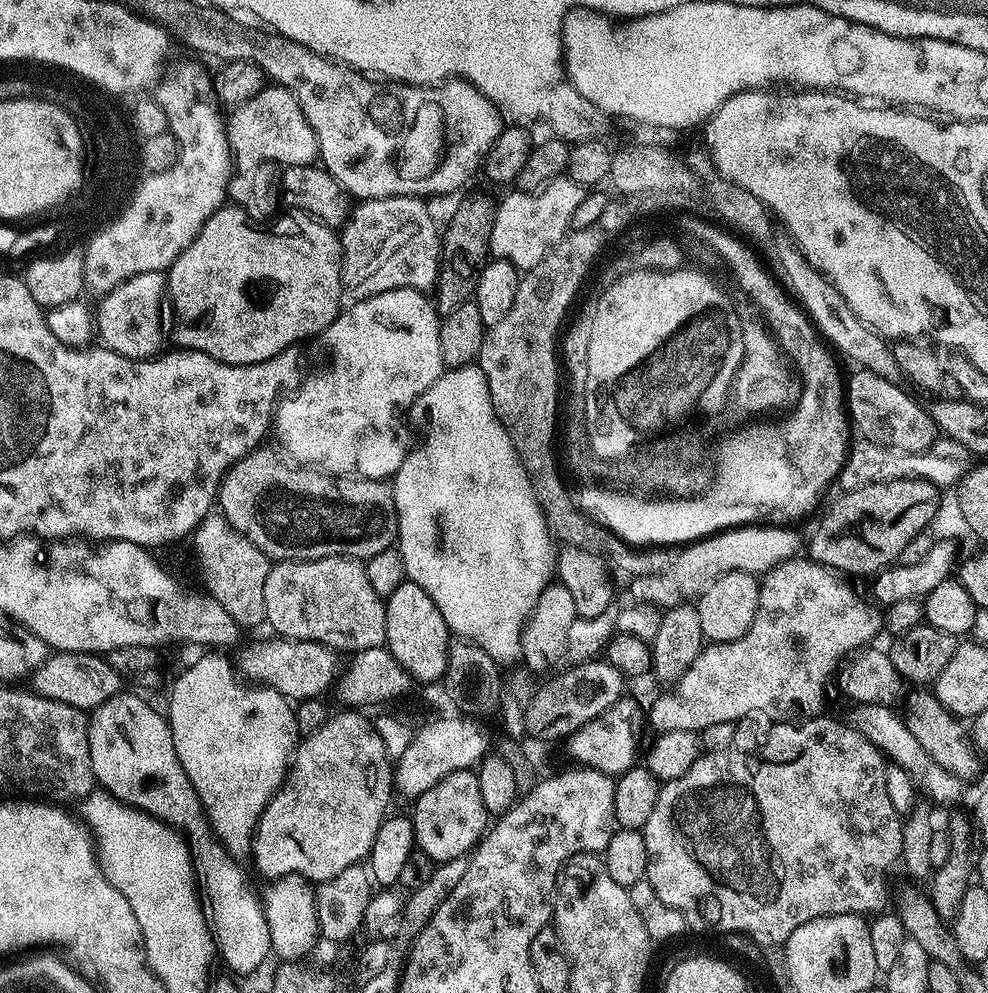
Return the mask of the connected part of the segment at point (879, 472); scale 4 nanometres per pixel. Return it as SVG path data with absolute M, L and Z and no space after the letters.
M863 438L857 439L857 441L857 444L855 441L849 447L848 457L844 459L844 465L838 477L841 493L853 492L862 486L881 484L891 480L925 480L937 490L955 489L970 471L968 451L958 442L947 438L937 439L931 448L926 448L923 452L902 450L898 446L879 444Z

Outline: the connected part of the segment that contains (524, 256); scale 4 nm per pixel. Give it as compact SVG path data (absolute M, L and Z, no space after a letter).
M570 178L551 180L539 191L533 193L512 190L512 193L510 193L500 205L495 205L492 214L493 229L490 230L488 244L489 253L491 253L495 259L510 262L514 267L521 270L538 266L547 258L549 252L568 235L572 228L574 210L577 210L578 204L582 202L585 193L585 189L581 187L581 185L575 184Z

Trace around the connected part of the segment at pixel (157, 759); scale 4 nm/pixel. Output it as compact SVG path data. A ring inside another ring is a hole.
M127 692L121 693L119 696L107 700L104 705L91 713L88 722L88 741L90 742L90 762L92 763L92 769L96 775L97 785L99 785L103 791L109 792L114 799L120 800L123 804L128 804L131 808L136 808L139 812L148 813L149 816L153 816L154 819L160 820L163 824L168 824L169 827L176 829L177 832L183 835L185 842L188 844L188 848L192 852L194 863L198 869L198 888L202 893L203 899L206 901L206 915L210 921L214 948L218 953L219 959L221 956L221 958L224 959L225 966L229 968L225 969L232 974L241 972L244 976L250 975L251 972L258 971L259 968L263 966L264 959L270 956L272 952L272 935L270 934L268 923L264 917L264 906L261 897L259 895L256 897L256 892L252 889L252 884L248 881L248 876L244 873L243 866L236 861L239 859L237 859L233 853L229 852L221 841L216 839L211 826L208 824L208 815L204 812L202 802L198 798L194 786L190 786L190 778L186 778L186 770L182 770L182 762L178 762L178 754L174 754L174 738L172 737L172 731L168 725L165 713L161 711L161 709L159 712L158 709L151 708L140 696L130 696Z

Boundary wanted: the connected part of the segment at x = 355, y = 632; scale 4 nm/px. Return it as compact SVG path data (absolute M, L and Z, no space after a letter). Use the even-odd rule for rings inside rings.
M351 556L273 563L262 590L264 618L277 637L313 640L328 648L379 648L386 641L385 597L374 594L364 564Z

